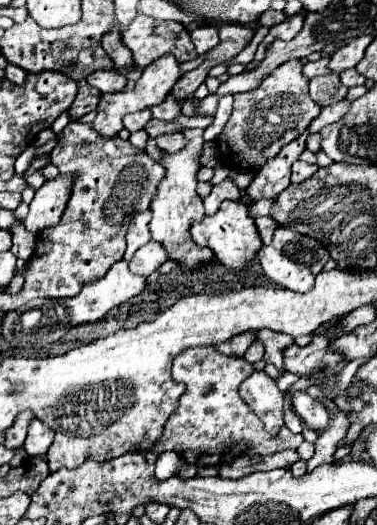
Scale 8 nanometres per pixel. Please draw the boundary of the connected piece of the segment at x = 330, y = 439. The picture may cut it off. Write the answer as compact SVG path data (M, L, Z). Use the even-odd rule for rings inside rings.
M338 411L336 417L332 419L332 427L328 427L328 431L320 433L320 437L316 441L316 451L314 451L312 459L308 461L308 471L318 467L320 463L332 463L332 455L334 455L338 443L344 439L348 425L350 425L350 421L348 421L346 413Z

